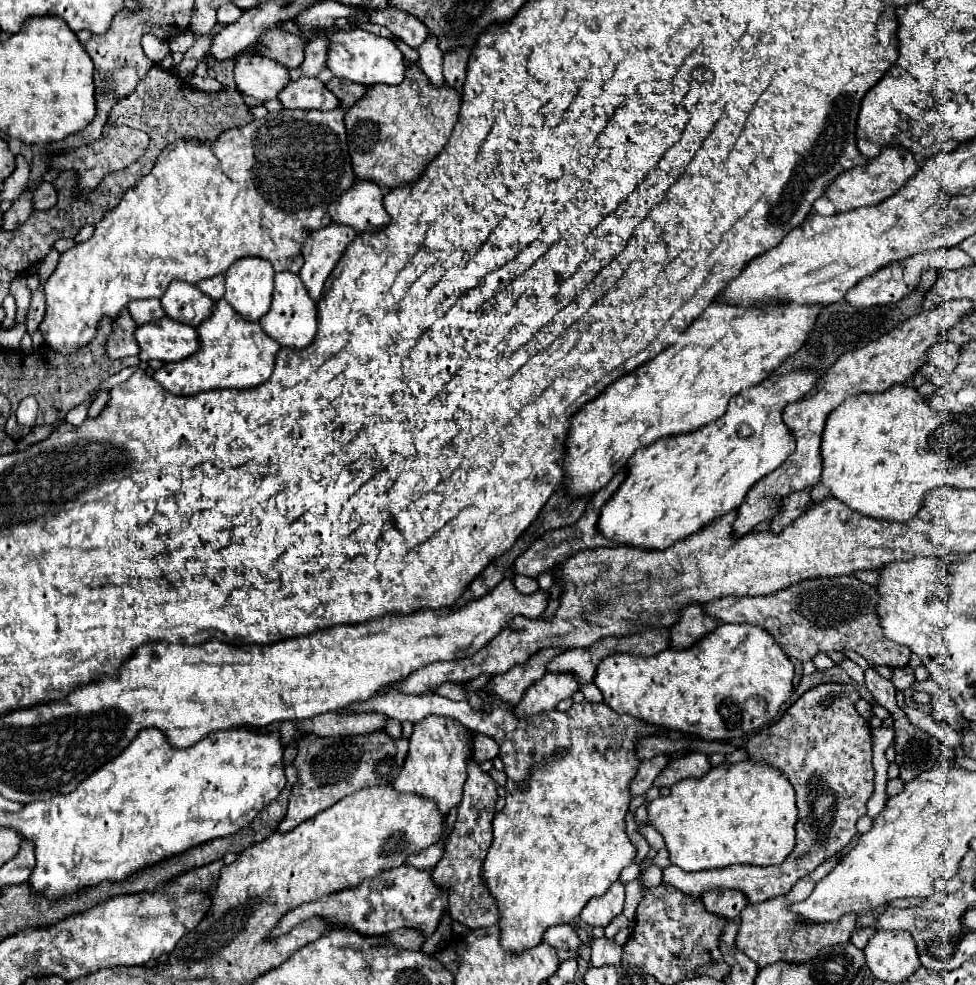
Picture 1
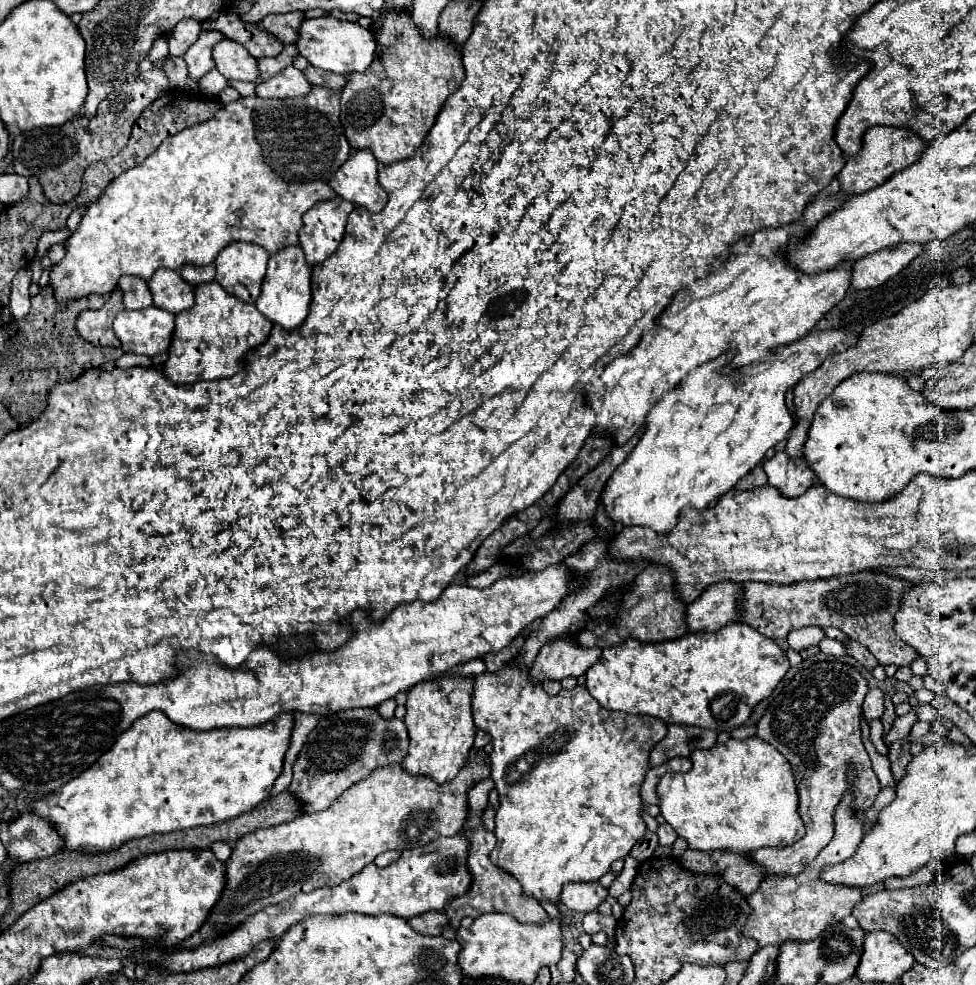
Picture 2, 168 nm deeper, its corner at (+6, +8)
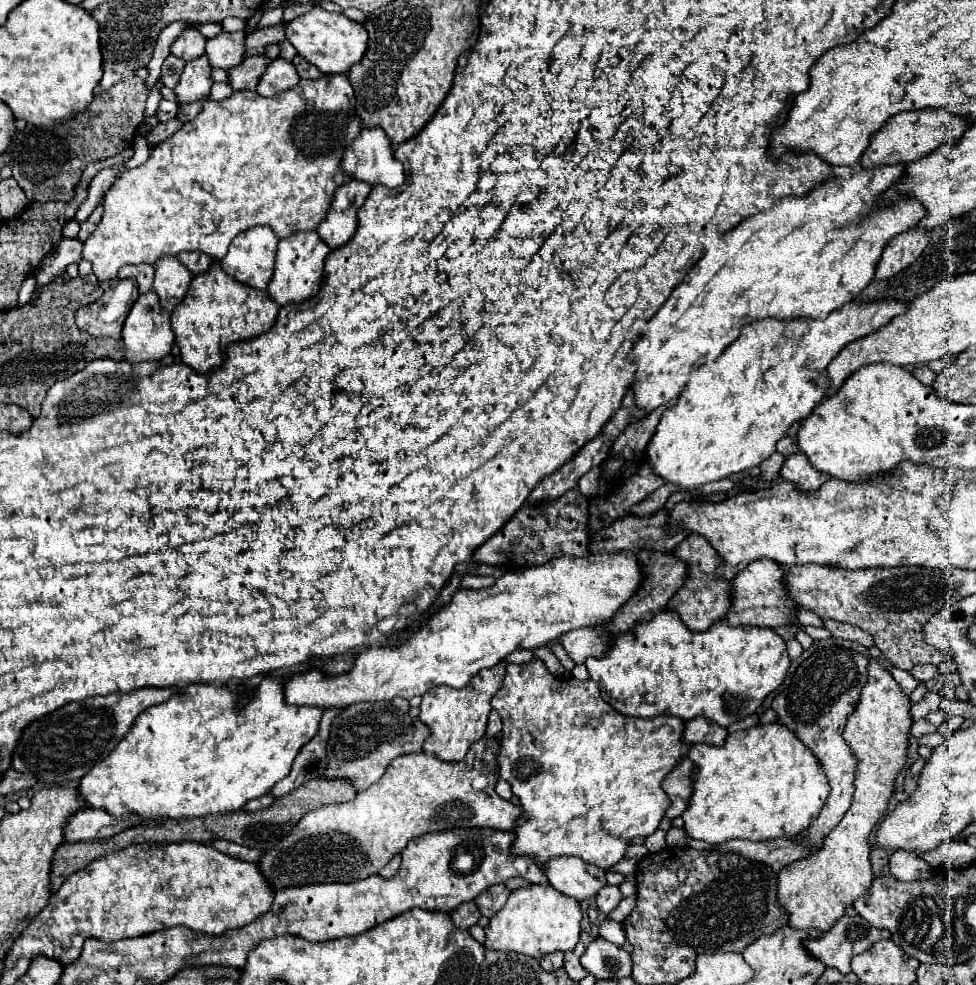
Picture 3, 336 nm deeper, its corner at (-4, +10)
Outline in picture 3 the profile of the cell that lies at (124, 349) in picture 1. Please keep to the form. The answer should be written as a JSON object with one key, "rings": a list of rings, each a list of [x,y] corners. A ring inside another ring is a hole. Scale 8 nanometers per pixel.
{"rings":[[[112,280],[108,282],[106,294],[76,312],[76,324],[92,336],[116,336],[120,338],[122,324],[132,304],[138,298],[138,288],[134,280]]]}

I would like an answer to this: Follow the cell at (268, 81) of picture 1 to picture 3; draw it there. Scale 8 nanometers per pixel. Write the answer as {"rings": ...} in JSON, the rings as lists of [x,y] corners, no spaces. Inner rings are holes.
{"rings":[[[222,32],[220,36],[206,40],[206,56],[212,68],[236,68],[246,58],[246,34],[244,32]]]}

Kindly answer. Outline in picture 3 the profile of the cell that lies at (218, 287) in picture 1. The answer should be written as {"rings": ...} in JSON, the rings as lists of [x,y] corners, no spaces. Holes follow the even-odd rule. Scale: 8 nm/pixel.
{"rings":[[[182,252],[182,256],[178,256],[178,260],[194,274],[204,274],[212,264],[214,264],[214,258],[202,254],[202,252]]]}

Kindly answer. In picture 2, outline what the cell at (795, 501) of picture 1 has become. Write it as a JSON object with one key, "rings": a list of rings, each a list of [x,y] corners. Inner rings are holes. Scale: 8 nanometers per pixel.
{"rings":[[[776,452],[762,464],[762,468],[768,476],[768,484],[790,498],[804,494],[816,480],[804,458],[792,460],[790,456],[786,456],[786,452]]]}

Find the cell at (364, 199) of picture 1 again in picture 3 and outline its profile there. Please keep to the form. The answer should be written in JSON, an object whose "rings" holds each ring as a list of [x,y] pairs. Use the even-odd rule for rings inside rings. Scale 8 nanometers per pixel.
{"rings":[[[362,128],[358,140],[354,140],[354,144],[346,150],[340,168],[344,172],[348,172],[354,180],[366,182],[370,186],[382,184],[386,188],[400,188],[404,184],[404,180],[406,180],[404,168],[394,160],[392,144],[390,144],[390,140],[386,138],[386,134],[380,128],[372,128],[372,130],[370,128]]]}

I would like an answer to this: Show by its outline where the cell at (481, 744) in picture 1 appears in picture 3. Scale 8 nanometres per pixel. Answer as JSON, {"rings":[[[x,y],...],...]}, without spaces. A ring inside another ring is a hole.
{"rings":[[[492,710],[490,720],[488,720],[488,730],[486,730],[486,736],[488,736],[488,738],[496,738],[496,736],[500,734],[500,730],[502,730],[502,720],[500,720],[500,716]]]}

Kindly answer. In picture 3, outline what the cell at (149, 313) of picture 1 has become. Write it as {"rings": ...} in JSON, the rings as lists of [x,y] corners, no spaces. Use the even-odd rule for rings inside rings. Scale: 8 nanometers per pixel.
{"rings":[[[138,264],[138,266],[124,266],[122,272],[118,272],[120,278],[134,278],[138,284],[140,294],[146,294],[152,290],[154,282],[154,266],[150,264]]]}

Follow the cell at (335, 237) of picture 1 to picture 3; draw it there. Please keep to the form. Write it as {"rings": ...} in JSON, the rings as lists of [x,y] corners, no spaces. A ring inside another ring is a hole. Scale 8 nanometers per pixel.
{"rings":[[[348,182],[342,188],[338,188],[338,192],[334,192],[328,214],[316,230],[318,236],[326,242],[326,246],[330,250],[340,248],[342,244],[346,244],[354,236],[356,222],[358,222],[356,212],[364,204],[364,200],[368,198],[370,190],[372,188],[366,184]]]}

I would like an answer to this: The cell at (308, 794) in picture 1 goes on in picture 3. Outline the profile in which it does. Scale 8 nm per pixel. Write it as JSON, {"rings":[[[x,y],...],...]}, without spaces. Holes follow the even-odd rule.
{"rings":[[[392,702],[390,704],[352,704],[344,708],[332,722],[330,738],[328,738],[328,752],[330,758],[322,778],[346,778],[356,792],[364,792],[374,782],[378,782],[386,770],[386,766],[402,756],[414,754],[422,750],[424,740],[430,736],[428,726],[422,724],[418,718],[398,710]]]}

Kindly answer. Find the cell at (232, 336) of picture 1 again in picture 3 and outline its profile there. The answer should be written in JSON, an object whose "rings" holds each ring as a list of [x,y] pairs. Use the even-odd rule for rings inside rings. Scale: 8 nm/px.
{"rings":[[[216,262],[208,276],[194,276],[186,300],[172,312],[172,328],[176,330],[176,344],[182,352],[182,362],[194,372],[206,374],[222,366],[224,352],[230,342],[250,340],[274,326],[280,306],[270,300],[266,290],[248,288],[230,278]]]}

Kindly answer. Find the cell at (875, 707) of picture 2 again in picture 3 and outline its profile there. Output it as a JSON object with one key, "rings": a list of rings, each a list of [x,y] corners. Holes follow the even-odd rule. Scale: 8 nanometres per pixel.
{"rings":[[[876,660],[868,664],[868,684],[862,688],[856,712],[850,714],[844,740],[856,756],[856,780],[852,806],[826,838],[822,850],[808,854],[778,872],[776,902],[788,912],[788,926],[798,930],[822,930],[828,932],[844,914],[846,908],[854,904],[856,898],[868,896],[872,884],[870,870],[870,832],[878,820],[886,814],[888,802],[894,790],[894,780],[900,768],[906,764],[908,730],[912,726],[910,718],[910,698],[900,690],[898,682],[884,670]]]}

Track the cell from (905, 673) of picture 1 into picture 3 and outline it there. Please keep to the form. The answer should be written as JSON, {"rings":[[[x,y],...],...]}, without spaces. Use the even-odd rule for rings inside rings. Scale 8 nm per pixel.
{"rings":[[[932,664],[914,666],[914,668],[910,670],[910,674],[912,674],[916,680],[920,680],[920,682],[926,682],[926,680],[930,680],[930,678],[934,678],[934,676],[938,674],[938,668],[936,668],[936,666],[932,666]]]}

